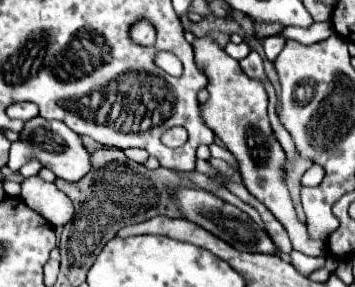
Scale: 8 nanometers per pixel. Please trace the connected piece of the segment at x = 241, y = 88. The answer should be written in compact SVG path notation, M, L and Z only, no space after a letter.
M196 38L194 42L196 46L196 66L206 74L208 78L208 86L206 90L210 92L210 98L206 104L202 104L202 116L204 122L208 124L208 128L212 128L212 132L226 144L226 148L234 154L234 158L238 160L242 178L244 178L244 186L248 188L248 192L252 196L256 196L274 216L276 220L286 228L294 250L304 252L308 256L324 256L326 248L324 242L316 242L308 236L306 226L300 224L300 220L296 218L290 194L284 186L284 150L278 144L270 122L268 122L268 94L264 90L264 86L258 80L248 78L238 60L230 58L222 48L218 48L218 44L210 38Z

